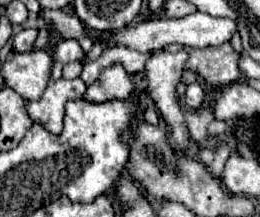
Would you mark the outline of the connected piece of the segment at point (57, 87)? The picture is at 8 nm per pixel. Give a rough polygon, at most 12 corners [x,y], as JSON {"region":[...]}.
{"region":[[80,78],[48,84],[40,100],[24,100],[32,122],[60,134],[66,102],[82,98]]}

